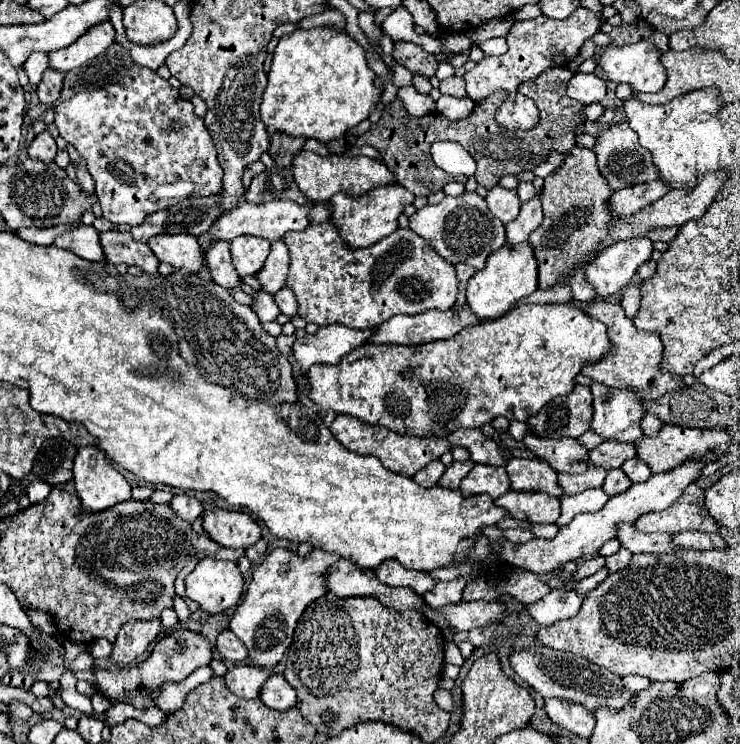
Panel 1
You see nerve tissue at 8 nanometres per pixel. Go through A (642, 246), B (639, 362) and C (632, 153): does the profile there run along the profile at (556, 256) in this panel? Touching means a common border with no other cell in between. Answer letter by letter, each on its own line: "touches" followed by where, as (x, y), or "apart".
A: touches (586, 275)
B: touches (584, 300)
C: touches (600, 171)

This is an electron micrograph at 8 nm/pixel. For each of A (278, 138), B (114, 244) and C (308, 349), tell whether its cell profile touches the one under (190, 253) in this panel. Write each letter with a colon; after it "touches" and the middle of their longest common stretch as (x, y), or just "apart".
A: apart
B: touches (153, 253)
C: apart

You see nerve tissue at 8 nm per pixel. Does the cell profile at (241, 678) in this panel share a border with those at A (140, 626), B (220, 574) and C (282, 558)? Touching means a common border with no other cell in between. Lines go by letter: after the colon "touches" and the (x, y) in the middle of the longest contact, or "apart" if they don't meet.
A: apart
B: apart
C: touches (259, 666)

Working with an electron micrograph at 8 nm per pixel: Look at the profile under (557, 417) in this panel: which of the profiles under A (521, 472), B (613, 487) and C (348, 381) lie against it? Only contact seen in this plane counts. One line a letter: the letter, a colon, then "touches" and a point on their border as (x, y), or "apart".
A: apart
B: apart
C: touches (549, 401)

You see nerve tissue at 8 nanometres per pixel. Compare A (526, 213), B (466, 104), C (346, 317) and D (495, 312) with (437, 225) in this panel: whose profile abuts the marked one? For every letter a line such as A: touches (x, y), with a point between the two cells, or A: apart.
A: touches (505, 233)
B: apart
C: touches (431, 245)
D: touches (490, 255)

